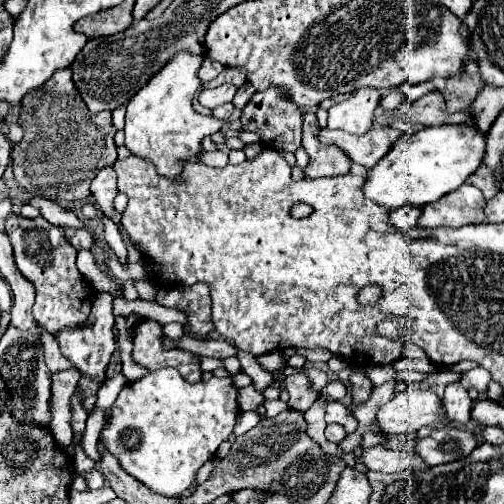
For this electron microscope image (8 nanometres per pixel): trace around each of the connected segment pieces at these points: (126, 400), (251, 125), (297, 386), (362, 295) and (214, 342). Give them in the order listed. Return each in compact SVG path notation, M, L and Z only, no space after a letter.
M165 367L147 373L143 379L133 381L131 385L125 385L121 389L117 401L113 403L111 421L103 429L101 439L105 447L119 459L121 467L153 493L159 493L163 497L181 497L181 493L189 489L195 481L197 469L215 455L217 447L223 441L229 439L237 415L237 387L229 377L211 377L209 381L199 381L191 385L179 373L175 373L175 369Z
M269 87L267 91L259 91L251 97L251 101L243 107L241 123L245 131L255 131L261 135L263 145L269 149L283 149L295 153L301 147L301 111L289 99L289 95L281 87Z
M295 373L295 375L289 375L285 379L285 387L289 391L289 407L291 409L301 409L301 411L307 411L311 407L311 403L319 397L317 391L311 389L311 381L307 375L303 373Z
M369 285L369 287L361 289L359 295L357 295L357 299L361 303L375 303L379 297L381 297L381 289L377 285Z
M183 335L179 341L171 341L171 339L165 339L163 341L167 347L179 347L179 349L185 349L185 351L191 351L199 357L217 357L217 359L225 359L225 357L231 357L231 355L237 355L239 349L235 349L235 345L223 341L223 339L209 339L209 341L199 341L195 337L189 337L189 335Z

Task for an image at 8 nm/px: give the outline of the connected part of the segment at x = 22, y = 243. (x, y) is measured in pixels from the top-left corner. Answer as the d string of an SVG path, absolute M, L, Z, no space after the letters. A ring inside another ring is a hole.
M11 215L7 217L5 233L11 237L15 249L15 263L19 271L37 289L37 299L33 305L35 321L53 335L67 327L81 327L89 319L91 305L97 293L93 287L89 287L89 283L75 267L75 247L65 241L63 229L51 225L41 215L37 219Z

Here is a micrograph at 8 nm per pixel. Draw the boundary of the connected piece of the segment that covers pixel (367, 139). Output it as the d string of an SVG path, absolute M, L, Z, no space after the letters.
M393 127L369 129L365 135L353 135L353 133L331 131L331 129L321 129L319 133L319 139L323 143L339 145L355 163L363 165L365 169L375 167L381 161L381 157L389 153L397 137L399 131Z

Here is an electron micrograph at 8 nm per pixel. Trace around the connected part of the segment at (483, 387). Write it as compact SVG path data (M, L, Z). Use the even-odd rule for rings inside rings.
M477 367L473 371L465 372L460 381L468 391L471 387L475 387L479 393L483 393L483 391L487 391L489 382L491 381L491 373L487 369L483 369L483 367Z

